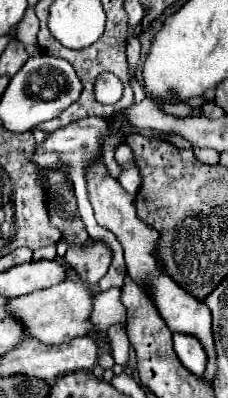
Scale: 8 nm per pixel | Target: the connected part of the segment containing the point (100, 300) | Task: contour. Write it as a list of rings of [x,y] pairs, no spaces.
[[[112,287],[94,297],[94,313],[92,323],[96,323],[96,337],[106,339],[106,329],[112,323],[120,323],[126,319],[126,309],[120,301],[120,289]]]

